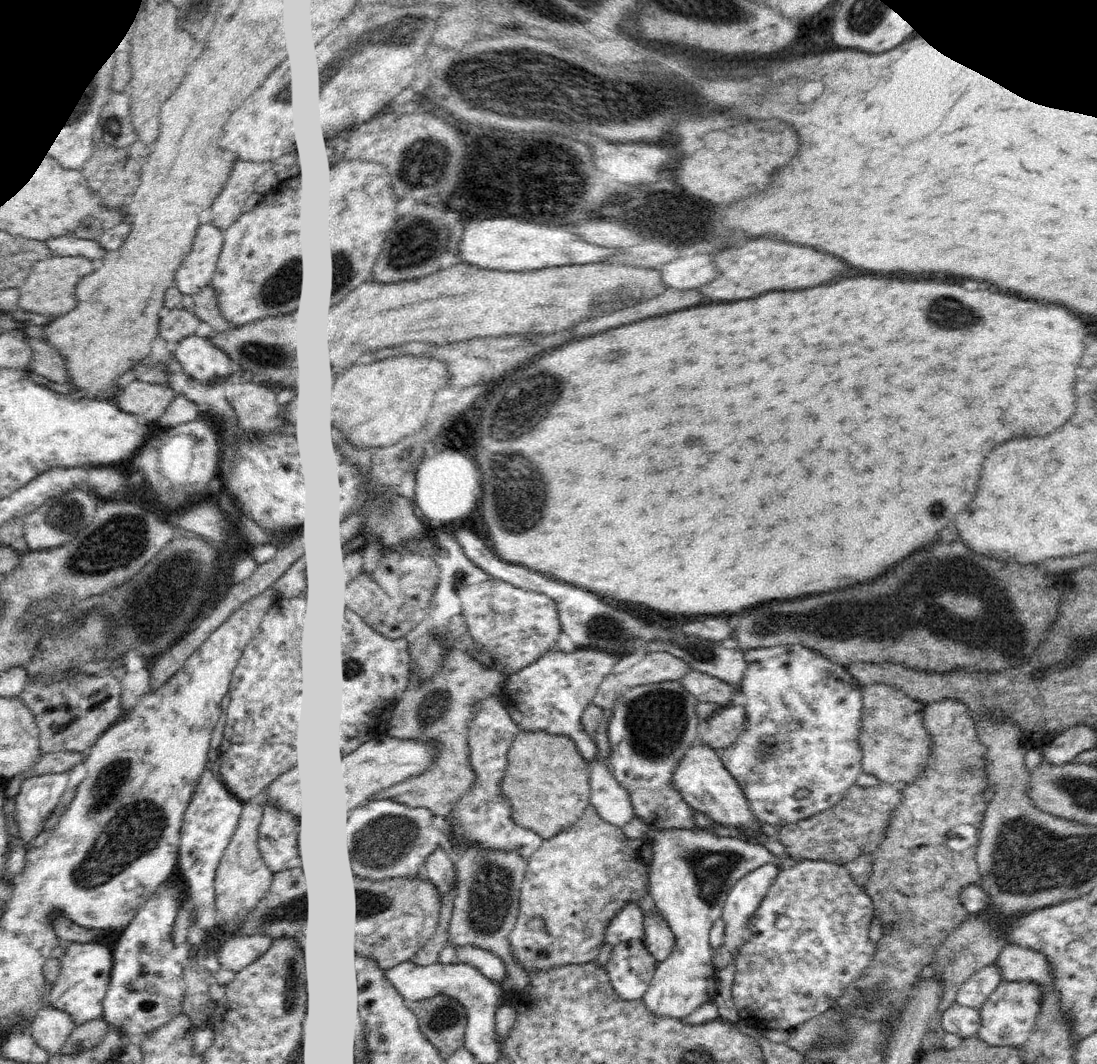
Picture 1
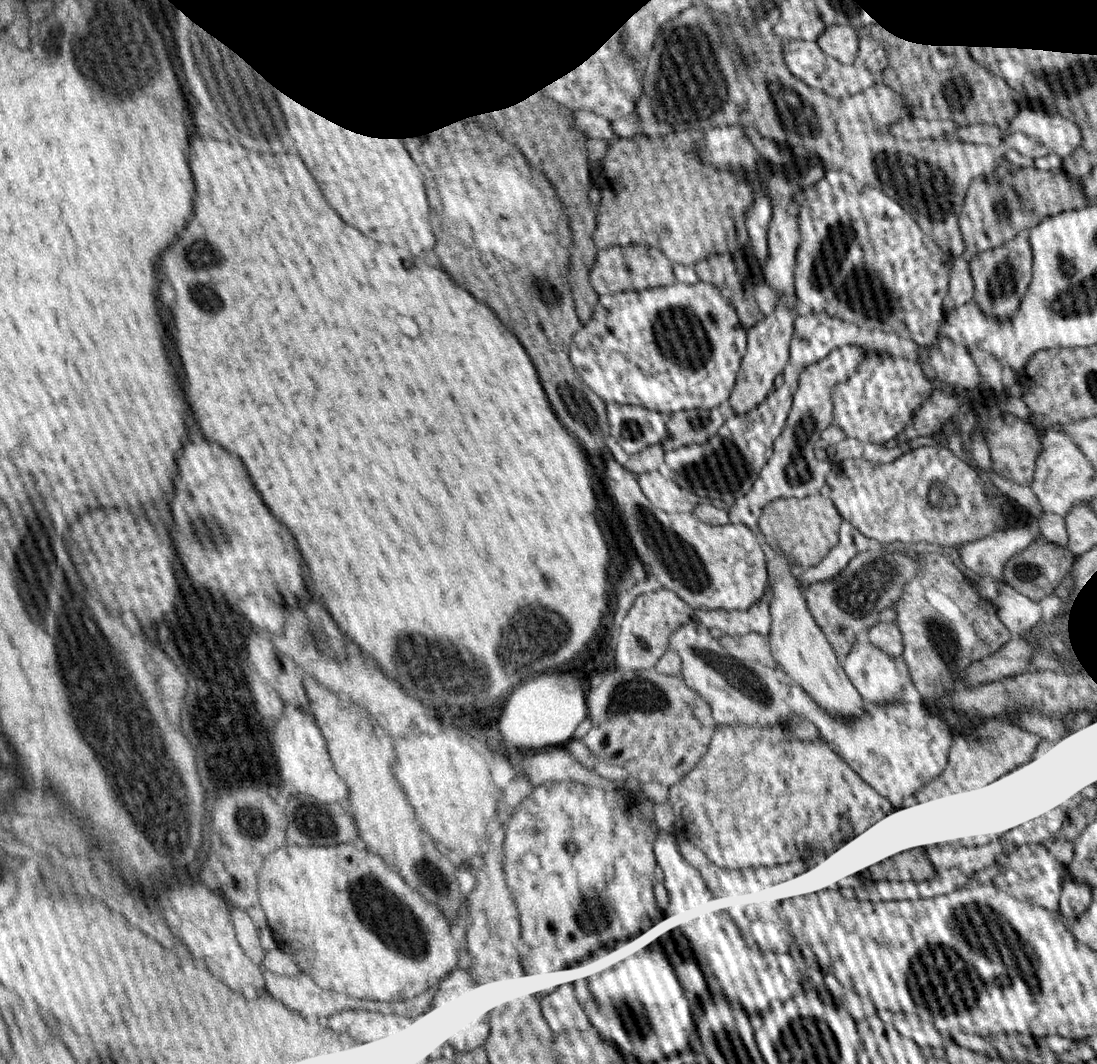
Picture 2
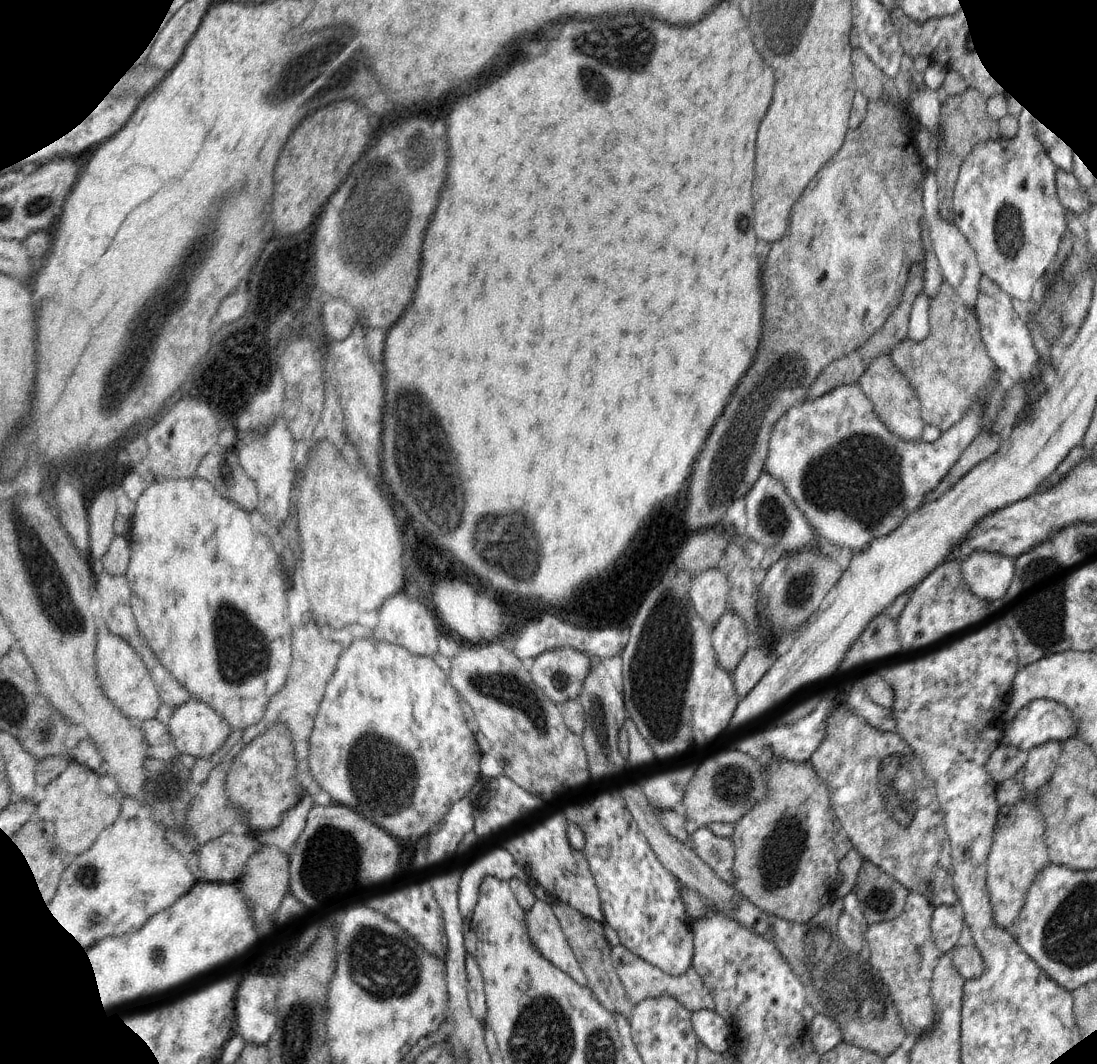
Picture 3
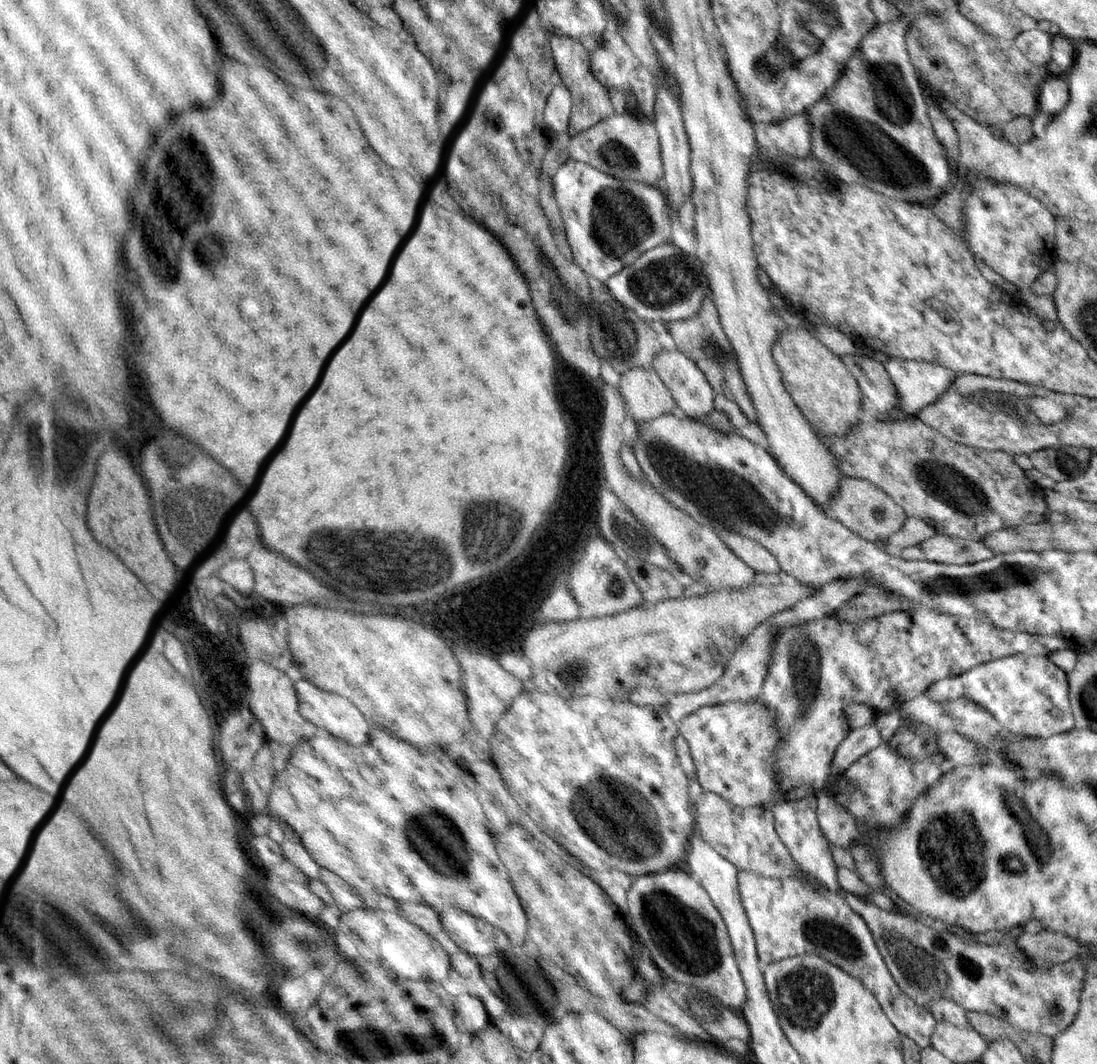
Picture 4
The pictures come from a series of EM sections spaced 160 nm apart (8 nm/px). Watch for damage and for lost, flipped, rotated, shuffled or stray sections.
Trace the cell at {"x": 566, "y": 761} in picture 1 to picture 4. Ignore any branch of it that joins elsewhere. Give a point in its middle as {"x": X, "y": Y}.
{"x": 825, "y": 392}

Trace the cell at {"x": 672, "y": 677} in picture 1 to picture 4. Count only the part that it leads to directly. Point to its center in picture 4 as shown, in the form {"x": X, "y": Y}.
{"x": 646, "y": 395}

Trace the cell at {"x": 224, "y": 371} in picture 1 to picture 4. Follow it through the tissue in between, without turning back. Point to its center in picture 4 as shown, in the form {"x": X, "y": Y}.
{"x": 470, "y": 935}

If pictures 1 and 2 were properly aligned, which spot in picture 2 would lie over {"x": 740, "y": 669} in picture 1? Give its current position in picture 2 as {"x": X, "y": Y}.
{"x": 618, "y": 411}

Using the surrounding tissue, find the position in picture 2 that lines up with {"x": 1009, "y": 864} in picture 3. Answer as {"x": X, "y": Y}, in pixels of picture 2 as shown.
{"x": 1077, "y": 460}

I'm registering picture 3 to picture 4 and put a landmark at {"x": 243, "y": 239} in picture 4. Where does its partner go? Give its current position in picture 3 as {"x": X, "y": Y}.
{"x": 625, "y": 105}

